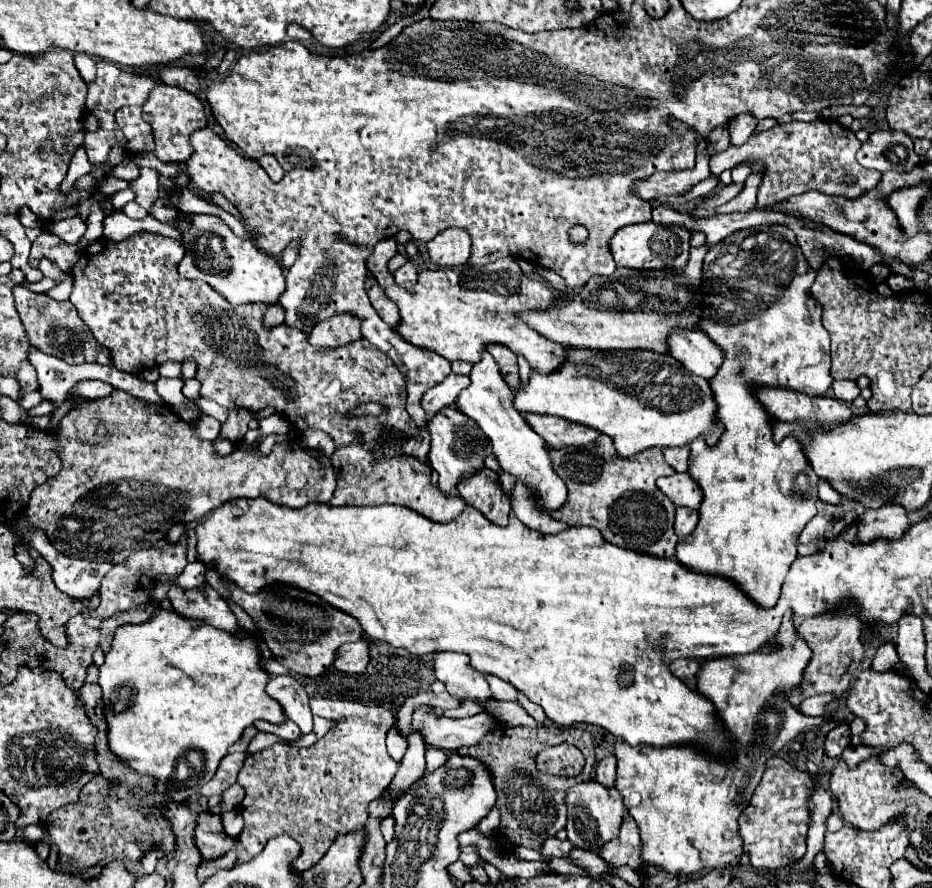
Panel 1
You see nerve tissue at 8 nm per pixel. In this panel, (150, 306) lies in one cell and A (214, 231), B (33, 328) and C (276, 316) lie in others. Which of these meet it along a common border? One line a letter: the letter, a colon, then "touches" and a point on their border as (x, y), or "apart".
A: touches (209, 284)
B: touches (91, 331)
C: touches (263, 324)

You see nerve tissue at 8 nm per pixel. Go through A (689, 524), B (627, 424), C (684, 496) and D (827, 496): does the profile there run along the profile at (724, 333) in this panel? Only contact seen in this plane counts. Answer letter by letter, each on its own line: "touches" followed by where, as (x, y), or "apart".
A: touches (689, 532)
B: touches (716, 420)
C: touches (698, 486)
D: touches (817, 489)

